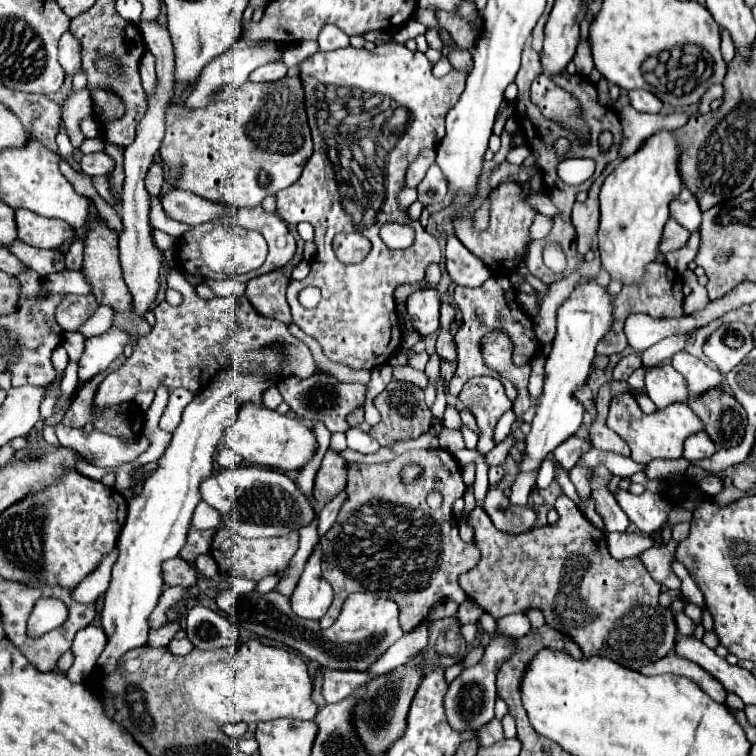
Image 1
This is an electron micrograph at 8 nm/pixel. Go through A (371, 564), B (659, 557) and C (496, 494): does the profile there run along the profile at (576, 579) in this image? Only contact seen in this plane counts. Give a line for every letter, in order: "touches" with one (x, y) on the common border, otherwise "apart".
A: touches (467, 570)
B: touches (648, 571)
C: touches (501, 528)

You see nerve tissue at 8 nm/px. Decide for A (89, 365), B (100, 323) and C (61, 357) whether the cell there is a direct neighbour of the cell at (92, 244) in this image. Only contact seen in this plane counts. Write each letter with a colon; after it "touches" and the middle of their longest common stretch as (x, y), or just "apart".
A: touches (124, 330)
B: touches (113, 312)
C: apart

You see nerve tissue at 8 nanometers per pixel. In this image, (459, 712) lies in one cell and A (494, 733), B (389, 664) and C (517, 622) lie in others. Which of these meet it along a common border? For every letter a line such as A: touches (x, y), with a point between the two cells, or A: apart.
A: touches (486, 723)
B: apart
C: touches (508, 636)

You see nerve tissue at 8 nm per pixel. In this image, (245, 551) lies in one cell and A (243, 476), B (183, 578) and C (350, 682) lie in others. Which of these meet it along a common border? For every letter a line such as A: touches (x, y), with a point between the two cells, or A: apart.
A: touches (258, 537)
B: apart
C: apart

